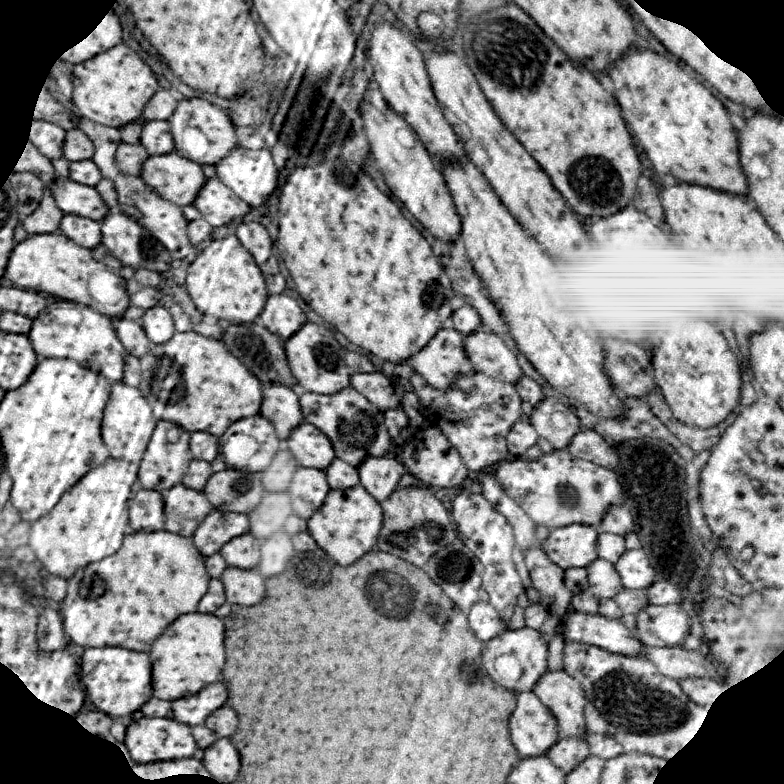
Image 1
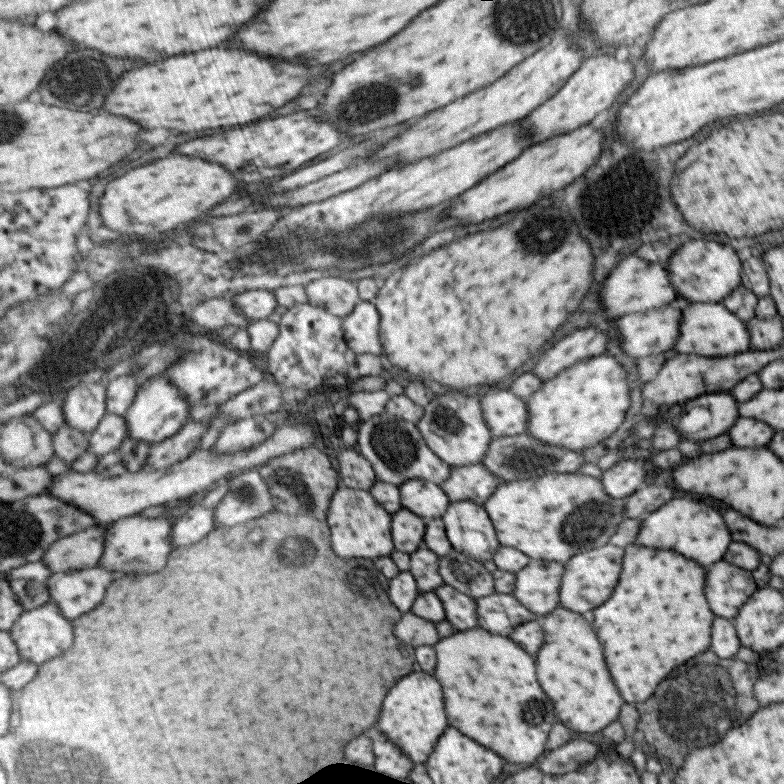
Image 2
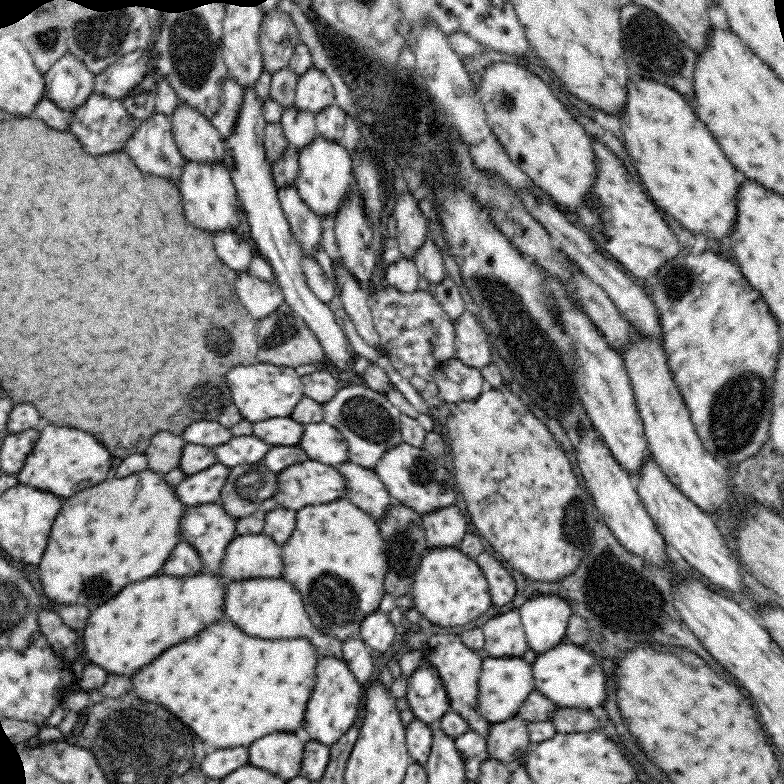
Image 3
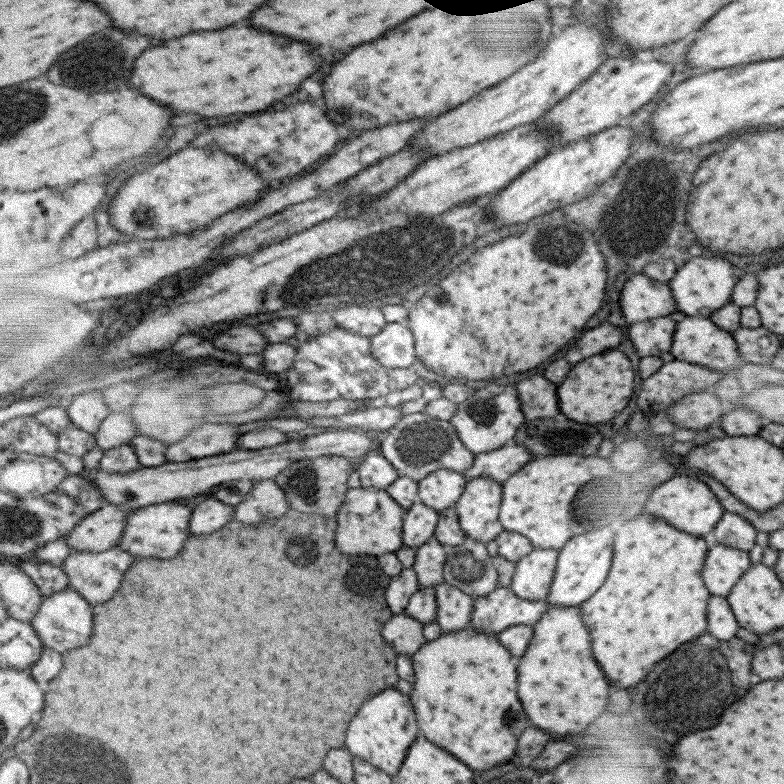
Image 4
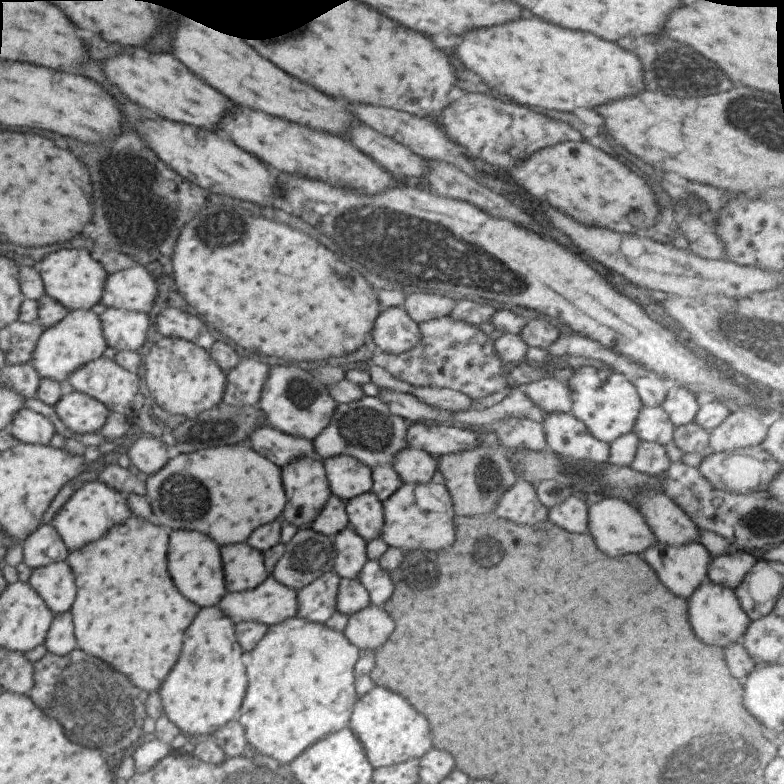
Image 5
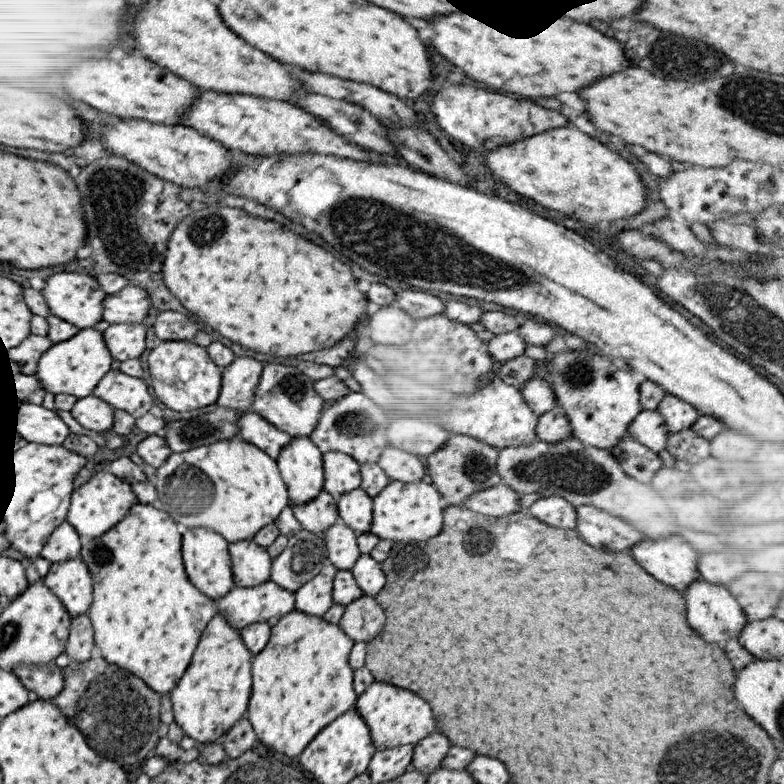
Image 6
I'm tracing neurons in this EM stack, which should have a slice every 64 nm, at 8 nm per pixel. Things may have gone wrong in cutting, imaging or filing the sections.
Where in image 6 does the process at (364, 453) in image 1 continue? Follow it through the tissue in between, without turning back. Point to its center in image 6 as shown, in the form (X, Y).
(354, 426)

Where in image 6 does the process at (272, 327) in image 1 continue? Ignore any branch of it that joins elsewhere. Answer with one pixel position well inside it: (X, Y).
(236, 383)

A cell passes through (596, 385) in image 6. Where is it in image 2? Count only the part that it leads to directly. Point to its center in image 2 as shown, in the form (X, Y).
(156, 413)

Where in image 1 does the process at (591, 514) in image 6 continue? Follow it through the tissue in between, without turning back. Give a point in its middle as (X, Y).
(514, 659)

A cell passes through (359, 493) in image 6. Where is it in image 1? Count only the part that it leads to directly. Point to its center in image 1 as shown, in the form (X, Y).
(306, 488)

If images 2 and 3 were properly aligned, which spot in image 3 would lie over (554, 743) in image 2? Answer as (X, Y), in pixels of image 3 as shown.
(65, 615)

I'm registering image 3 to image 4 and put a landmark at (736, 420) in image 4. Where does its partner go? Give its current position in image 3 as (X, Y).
(421, 737)

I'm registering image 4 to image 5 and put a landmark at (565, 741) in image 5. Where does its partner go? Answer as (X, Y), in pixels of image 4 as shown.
(221, 739)

